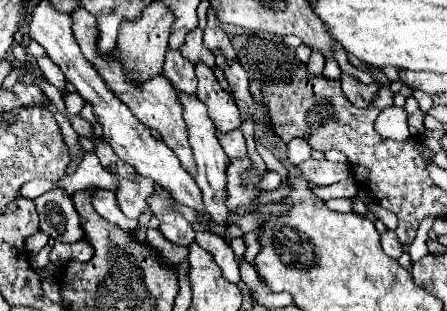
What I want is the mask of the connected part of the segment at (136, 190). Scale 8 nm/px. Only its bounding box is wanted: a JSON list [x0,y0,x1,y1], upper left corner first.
[107,166,153,220]

